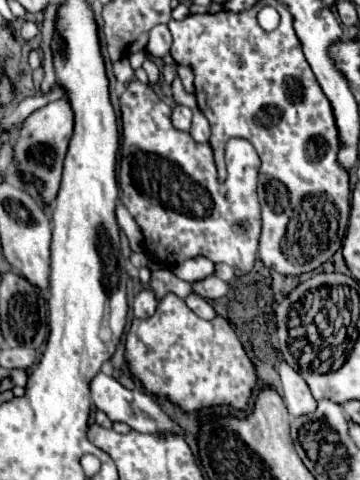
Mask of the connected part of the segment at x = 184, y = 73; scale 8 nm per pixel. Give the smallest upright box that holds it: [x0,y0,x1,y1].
[178,67,194,93]

